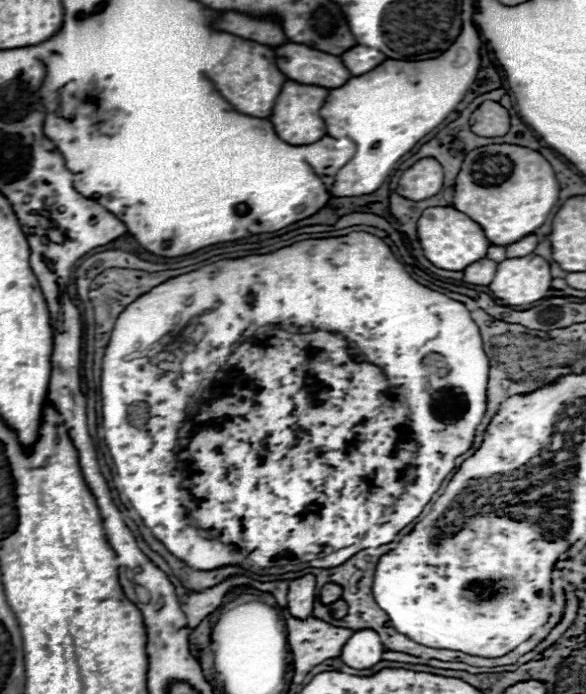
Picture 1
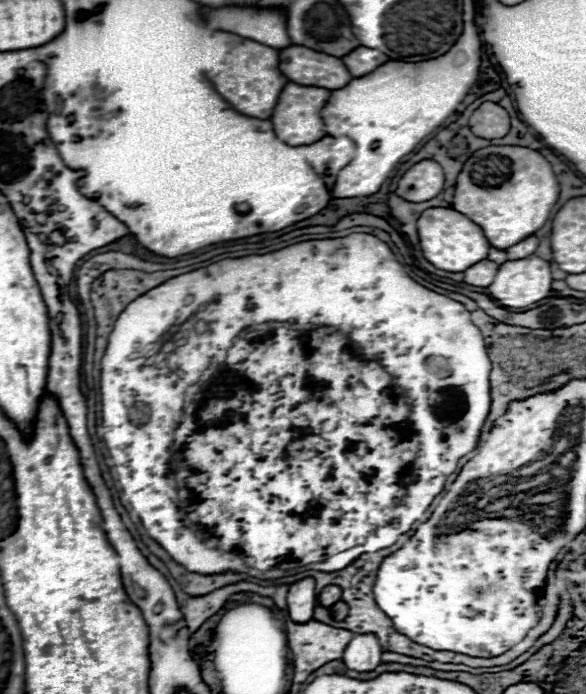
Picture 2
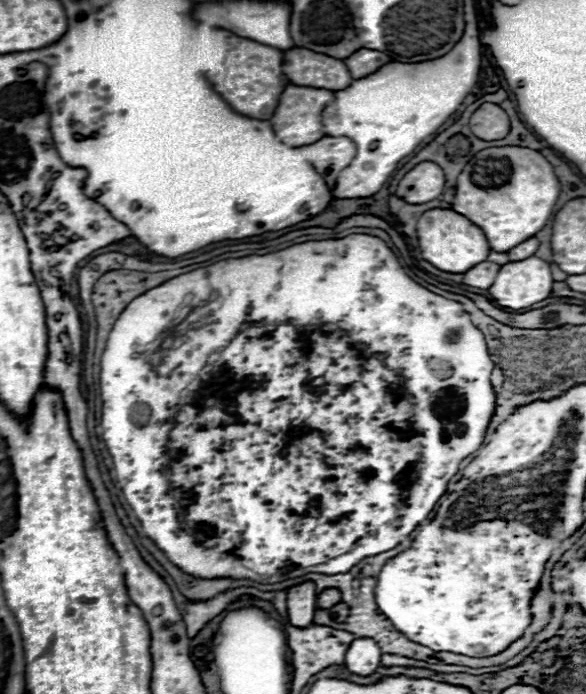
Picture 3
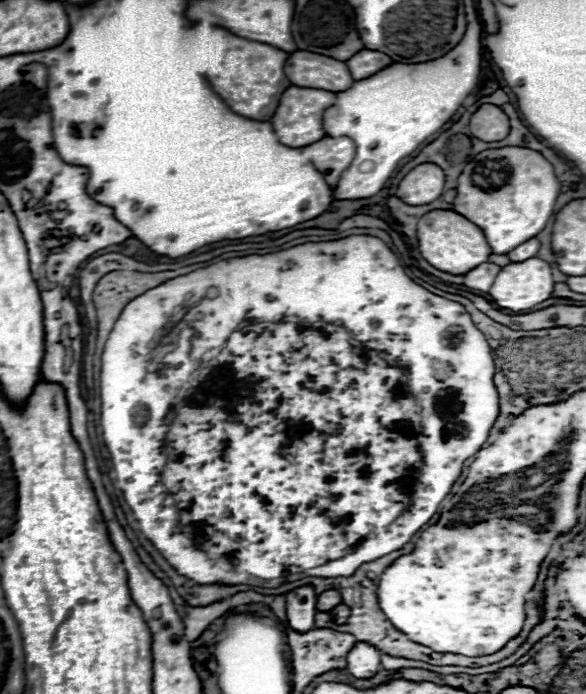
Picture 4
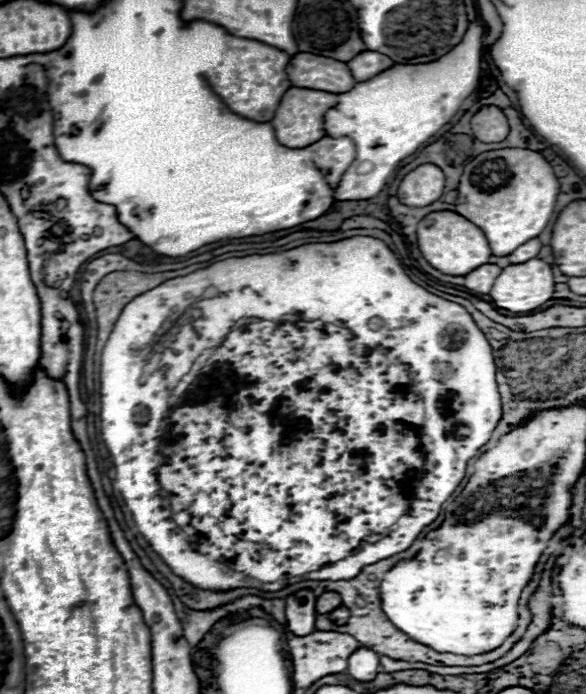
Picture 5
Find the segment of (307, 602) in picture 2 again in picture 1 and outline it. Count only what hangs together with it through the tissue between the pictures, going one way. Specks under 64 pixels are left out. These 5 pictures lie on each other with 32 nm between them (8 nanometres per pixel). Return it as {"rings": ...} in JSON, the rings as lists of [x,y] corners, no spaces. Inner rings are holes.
{"rings":[[[306,574],[290,582],[288,590],[288,610],[296,618],[306,618],[312,614],[314,598],[316,598],[316,576]]]}

